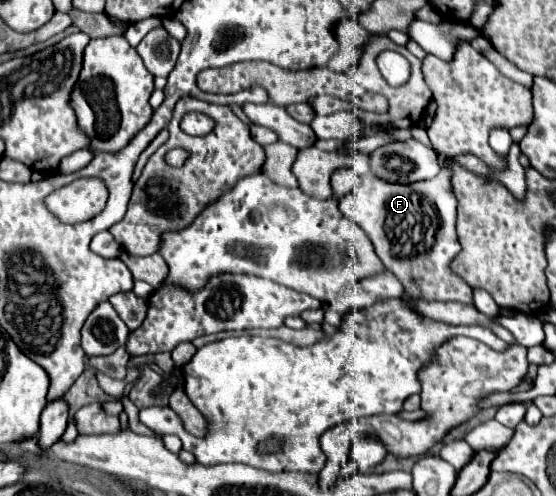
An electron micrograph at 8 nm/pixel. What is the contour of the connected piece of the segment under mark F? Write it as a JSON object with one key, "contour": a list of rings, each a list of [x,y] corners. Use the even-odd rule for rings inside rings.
{"contour":[[[313,146],[297,154],[293,174],[301,182],[301,190],[305,194],[325,200],[333,194],[329,184],[333,170],[343,166],[353,168],[359,174],[361,184],[339,200],[339,210],[365,230],[383,266],[399,278],[405,292],[427,302],[473,304],[473,290],[469,286],[461,286],[459,278],[449,270],[451,260],[461,252],[456,232],[457,200],[451,188],[451,170],[441,168],[435,178],[415,184],[391,184],[371,172],[369,154],[357,150],[347,154],[343,150],[323,152]]]}

